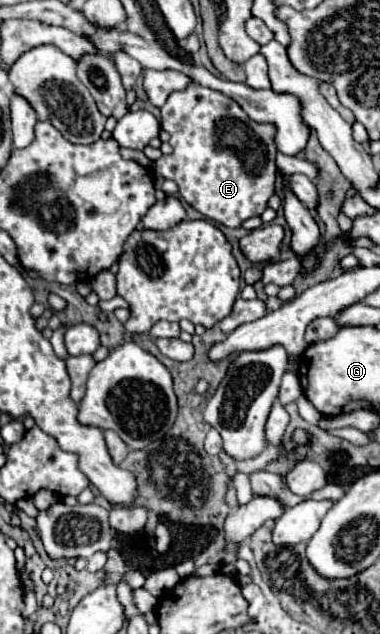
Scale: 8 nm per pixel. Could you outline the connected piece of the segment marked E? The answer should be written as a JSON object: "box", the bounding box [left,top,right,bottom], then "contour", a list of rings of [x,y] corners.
{"box":[155,83,277,227],"contour":[[[191,83],[185,91],[173,93],[173,95],[167,99],[165,107],[161,107],[161,129],[165,129],[165,131],[171,135],[169,145],[173,147],[173,153],[171,153],[171,155],[163,155],[159,161],[155,161],[155,171],[161,173],[165,179],[175,181],[177,187],[179,187],[179,195],[181,195],[181,197],[185,199],[185,203],[189,203],[195,211],[199,211],[201,215],[205,215],[205,217],[209,217],[209,219],[225,225],[225,227],[241,227],[243,221],[247,221],[247,219],[251,219],[251,217],[259,217],[259,215],[269,207],[267,203],[269,203],[269,197],[275,193],[275,177],[277,177],[277,167],[275,167],[277,147],[275,147],[275,143],[273,143],[273,127],[261,125],[261,123],[249,119],[249,117],[245,115],[245,111],[241,111],[239,103],[233,101],[233,99],[229,99],[229,97],[223,95],[221,91],[203,87],[203,85],[199,85],[199,83]]]}

